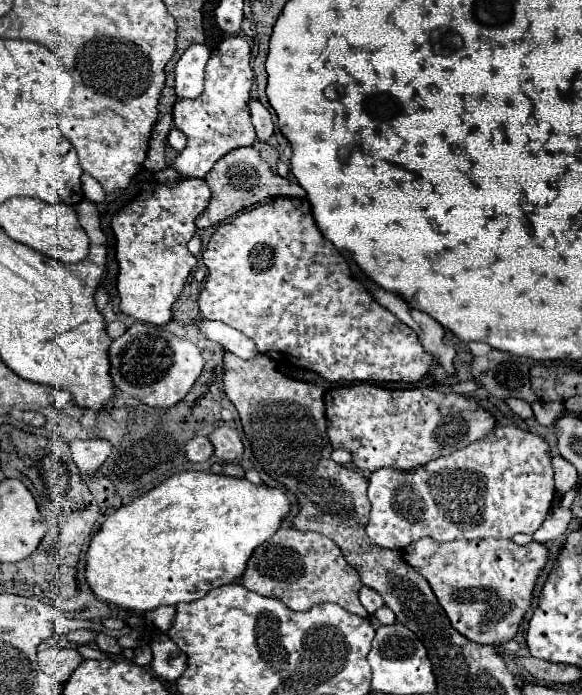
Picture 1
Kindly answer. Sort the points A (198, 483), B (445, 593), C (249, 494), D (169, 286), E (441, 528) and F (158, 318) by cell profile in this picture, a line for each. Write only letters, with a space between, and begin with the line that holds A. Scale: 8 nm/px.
A C
B
D F
E

